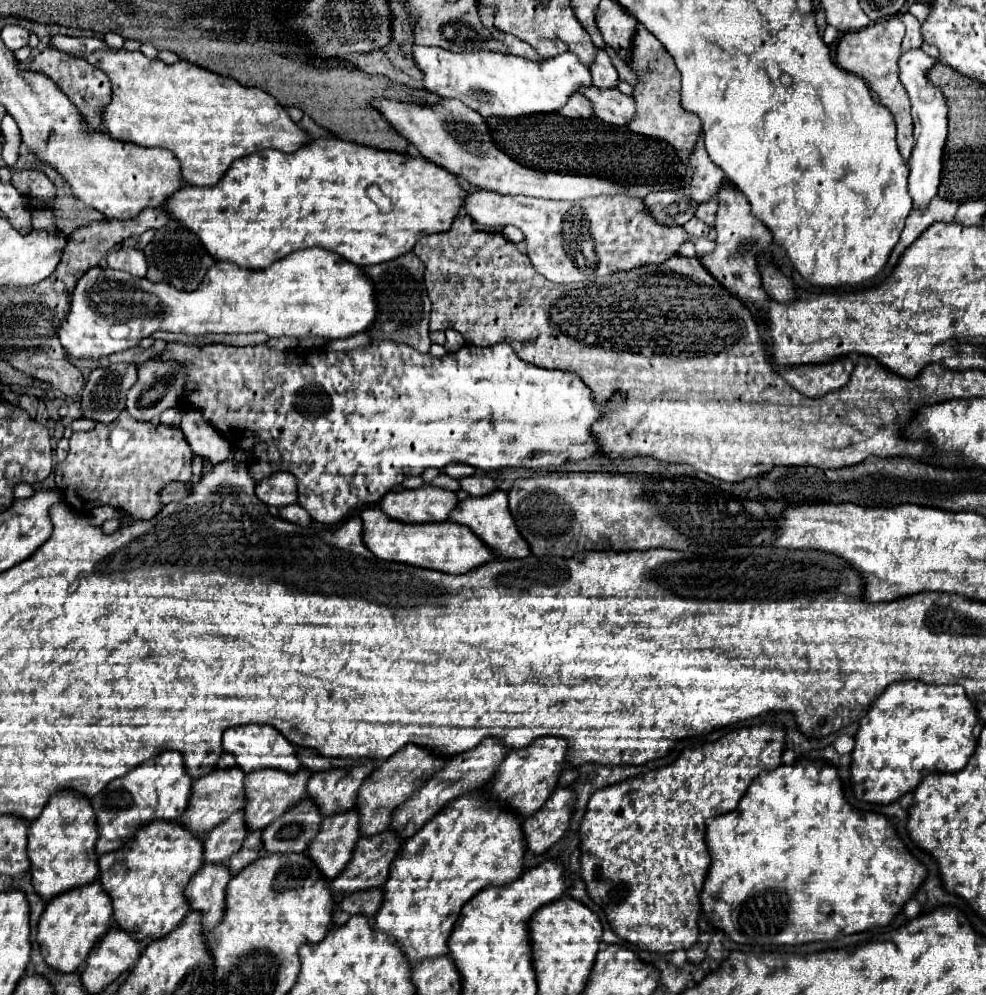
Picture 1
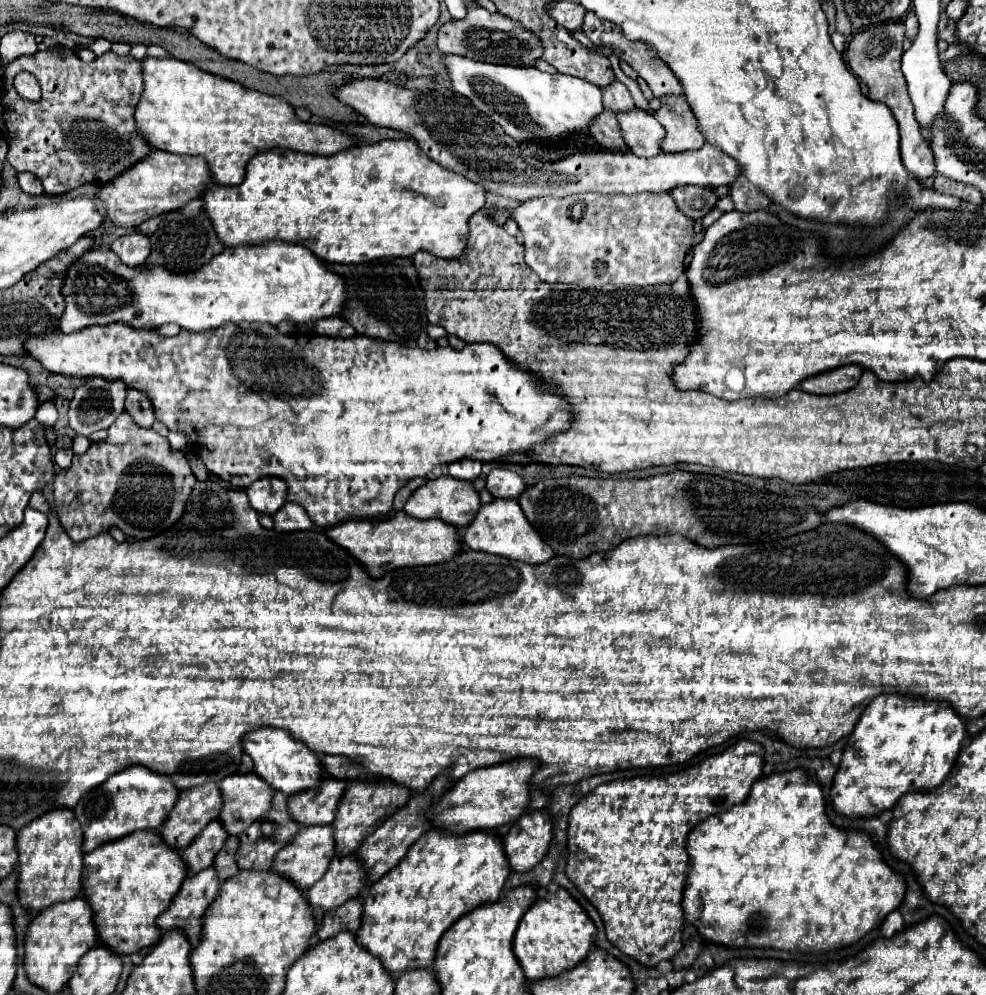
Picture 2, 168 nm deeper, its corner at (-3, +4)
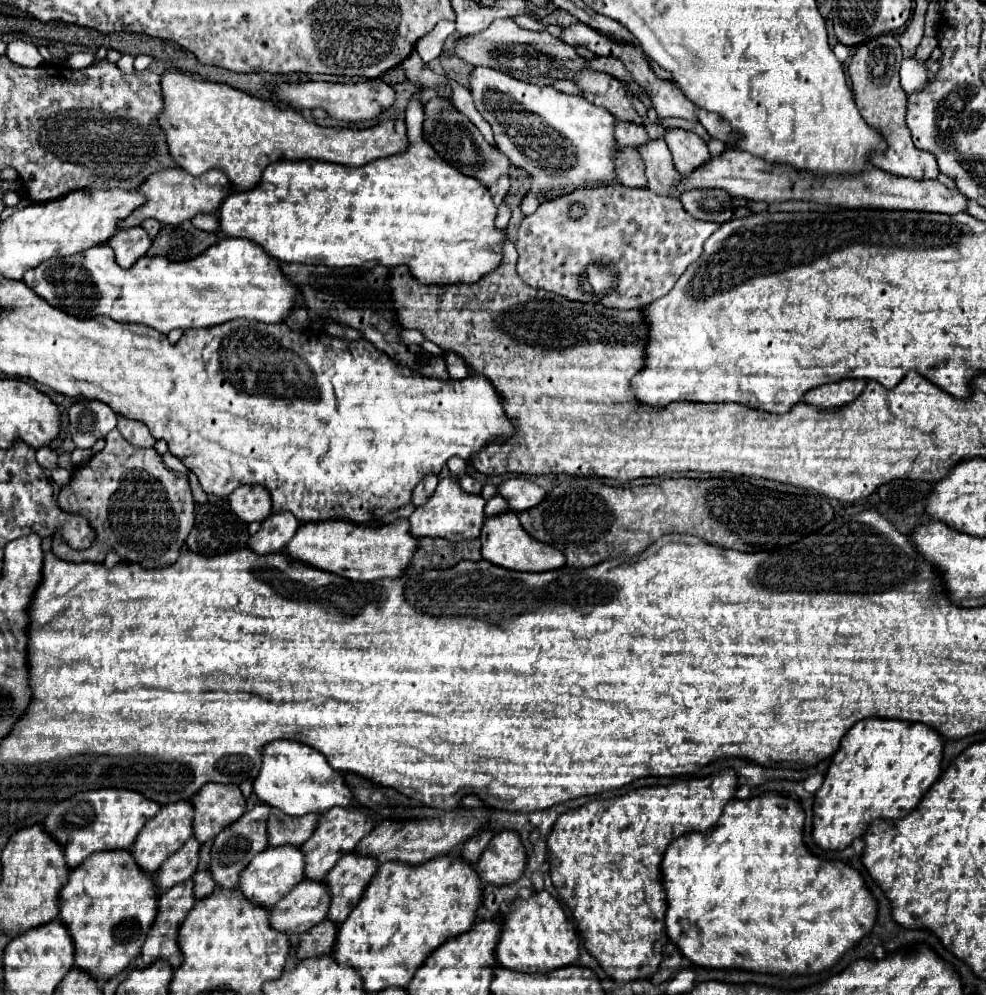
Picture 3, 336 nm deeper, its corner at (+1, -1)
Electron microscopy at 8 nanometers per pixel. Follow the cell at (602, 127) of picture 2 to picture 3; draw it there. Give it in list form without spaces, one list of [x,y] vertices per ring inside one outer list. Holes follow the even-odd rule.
[[[618,147],[614,155],[616,155],[614,165],[618,181],[626,187],[644,187],[646,185],[644,163],[640,155],[632,147]]]

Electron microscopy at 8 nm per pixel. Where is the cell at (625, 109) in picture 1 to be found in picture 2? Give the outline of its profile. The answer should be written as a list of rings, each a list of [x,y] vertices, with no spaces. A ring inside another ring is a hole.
[[[636,108],[630,112],[618,114],[618,122],[626,144],[636,156],[652,158],[662,152],[660,142],[664,140],[664,128],[660,126],[660,122],[656,122],[654,116]]]

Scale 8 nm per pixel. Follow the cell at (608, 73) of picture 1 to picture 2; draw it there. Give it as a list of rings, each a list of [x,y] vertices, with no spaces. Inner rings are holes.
[[[612,82],[608,88],[602,90],[602,96],[604,96],[604,108],[612,110],[614,114],[628,112],[628,110],[636,108],[628,88],[622,82]]]

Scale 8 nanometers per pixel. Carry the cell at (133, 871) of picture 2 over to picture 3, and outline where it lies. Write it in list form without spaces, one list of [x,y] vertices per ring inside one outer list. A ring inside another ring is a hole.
[[[96,851],[80,867],[72,869],[64,891],[60,893],[60,919],[68,925],[76,947],[74,965],[88,971],[96,979],[110,979],[124,971],[142,951],[144,939],[156,919],[158,911],[158,887],[152,873],[138,867],[132,851]]]

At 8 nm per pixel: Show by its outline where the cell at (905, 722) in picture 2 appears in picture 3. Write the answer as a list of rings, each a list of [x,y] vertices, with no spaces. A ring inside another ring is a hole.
[[[862,719],[860,723],[856,723],[842,739],[840,749],[836,751],[836,755],[832,757],[832,763],[826,771],[826,779],[822,783],[822,787],[816,791],[816,801],[814,801],[814,841],[822,847],[822,849],[844,849],[848,847],[856,837],[860,837],[868,825],[882,817],[882,819],[902,819],[904,815],[912,813],[916,809],[916,805],[922,801],[922,797],[928,793],[928,789],[938,781],[942,769],[942,751],[944,751],[944,739],[938,735],[938,731],[934,731],[932,727],[924,725],[924,723],[910,723],[910,721],[898,721],[898,719]]]

